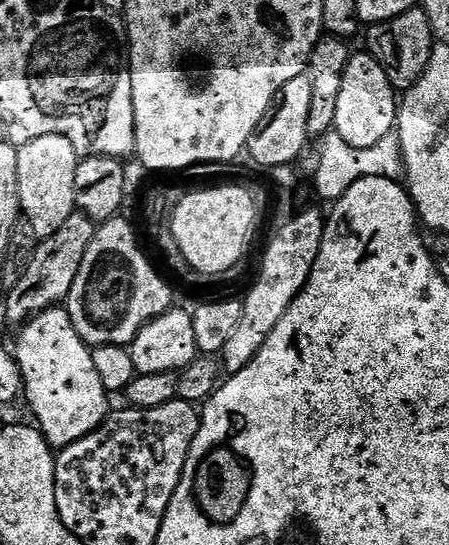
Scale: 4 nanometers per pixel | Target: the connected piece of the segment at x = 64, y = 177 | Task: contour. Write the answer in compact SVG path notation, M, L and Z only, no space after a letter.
M60 134L41 136L29 144L18 147L18 152L17 188L19 189L19 208L25 222L27 218L28 224L31 225L27 225L30 233L36 239L42 240L53 236L53 232L57 232L57 228L61 228L65 224L65 220L69 220L69 216L76 213L75 185L77 184L77 168L81 161L81 155L75 149L74 144Z

